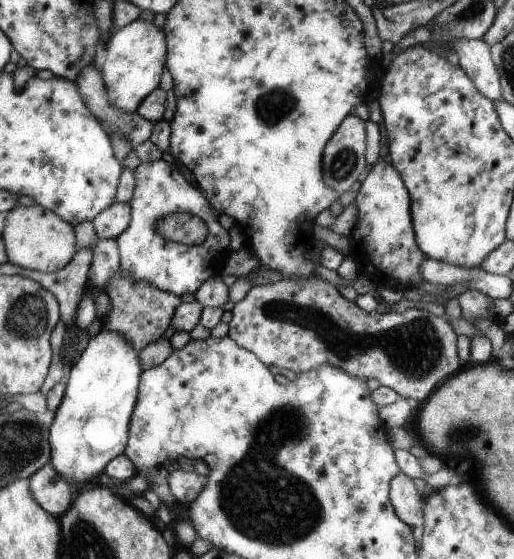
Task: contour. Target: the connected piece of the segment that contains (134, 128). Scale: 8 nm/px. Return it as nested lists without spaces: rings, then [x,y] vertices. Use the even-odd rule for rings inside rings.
[[[94,67],[82,68],[78,76],[80,78],[75,84],[83,94],[84,104],[88,105],[92,116],[107,130],[109,137],[112,132],[116,136],[122,136],[124,140],[128,140],[131,149],[138,148],[148,140],[152,122],[144,120],[136,112],[122,112],[120,108],[116,108],[108,97],[103,77]]]

